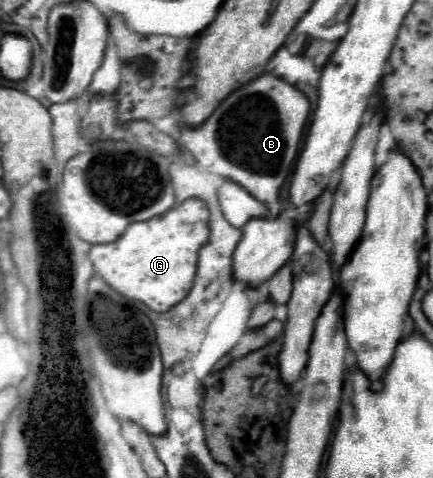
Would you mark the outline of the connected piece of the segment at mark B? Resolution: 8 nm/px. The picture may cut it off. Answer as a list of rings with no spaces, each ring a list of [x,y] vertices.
[[[261,73],[253,81],[241,85],[231,95],[227,95],[221,101],[221,105],[215,109],[215,113],[201,127],[181,129],[179,143],[195,157],[195,161],[205,171],[227,177],[227,179],[243,185],[253,197],[263,201],[271,213],[277,213],[277,209],[281,209],[279,189],[281,189],[281,185],[289,173],[289,167],[293,165],[293,159],[297,155],[309,109],[311,109],[309,99],[295,85],[283,81],[281,77],[277,77],[273,73]]]

